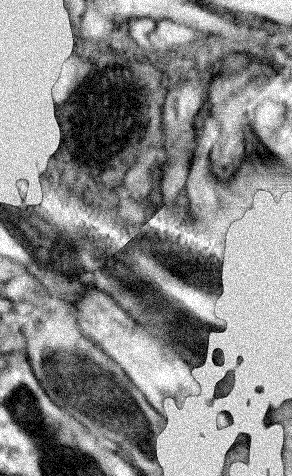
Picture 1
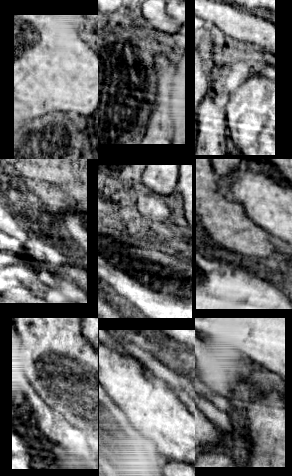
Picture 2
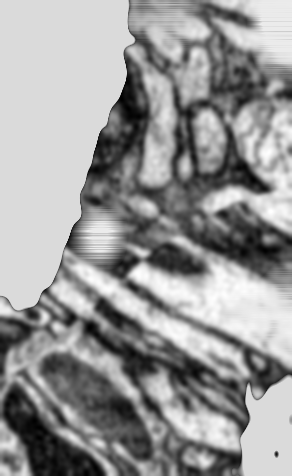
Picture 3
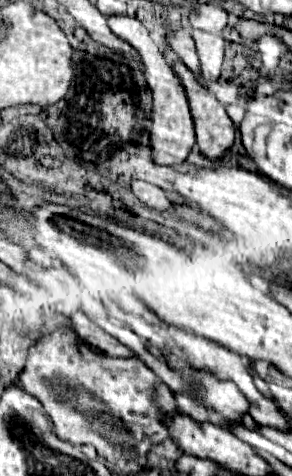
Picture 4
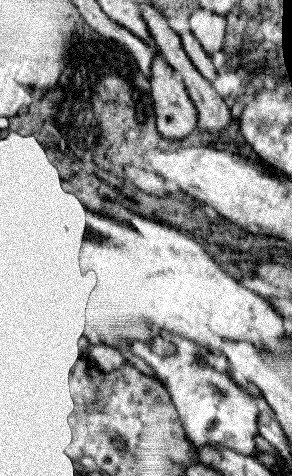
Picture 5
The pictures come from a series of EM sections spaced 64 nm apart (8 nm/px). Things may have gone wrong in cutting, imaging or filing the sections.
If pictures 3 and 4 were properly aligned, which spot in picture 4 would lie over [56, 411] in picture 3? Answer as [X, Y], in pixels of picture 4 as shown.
[49, 418]

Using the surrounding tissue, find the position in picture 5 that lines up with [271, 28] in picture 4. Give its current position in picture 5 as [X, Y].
[270, 16]

